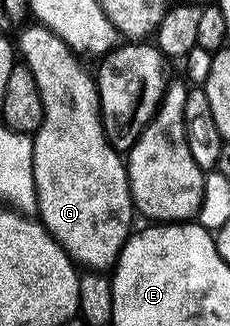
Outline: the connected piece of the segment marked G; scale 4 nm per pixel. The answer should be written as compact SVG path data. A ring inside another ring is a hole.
M45 26L30 27L21 29L22 37L16 40L16 48L26 67L32 70L42 99L42 124L32 136L34 189L38 195L37 215L50 232L50 237L69 254L75 265L86 270L113 269L118 263L122 247L132 235L134 216L136 217L123 157L110 145L102 129L95 79L86 74L78 62L79 57L55 32Z

